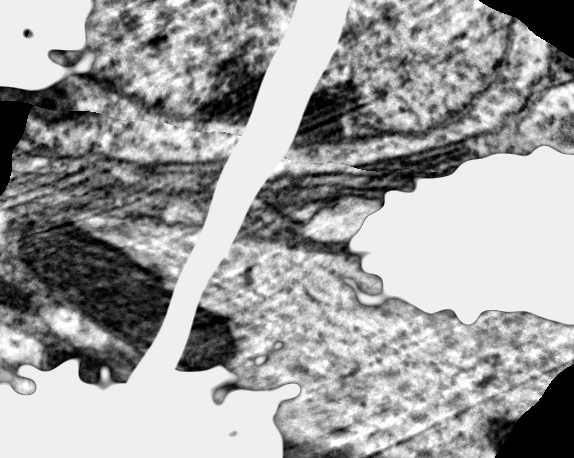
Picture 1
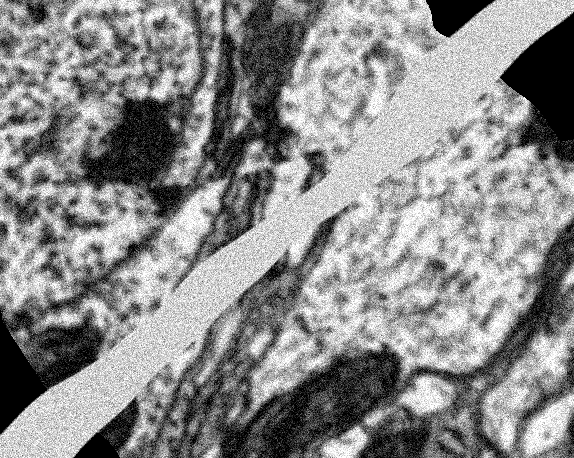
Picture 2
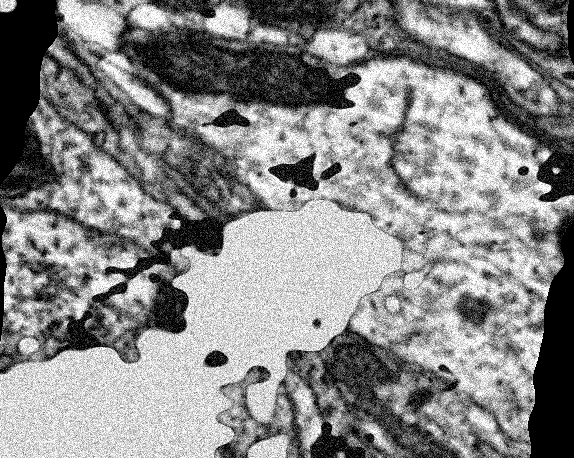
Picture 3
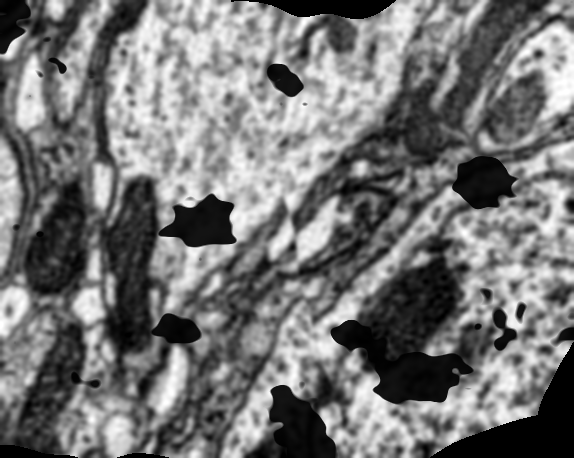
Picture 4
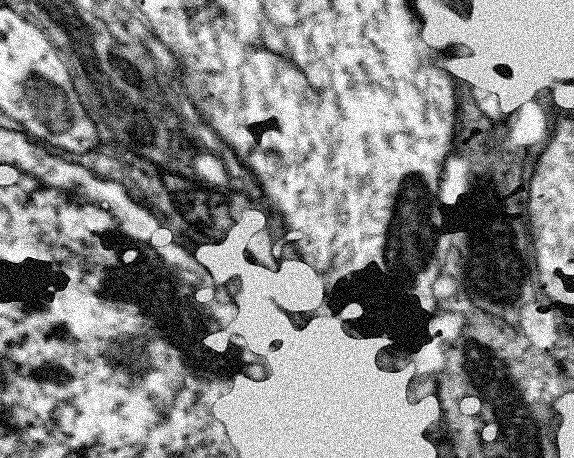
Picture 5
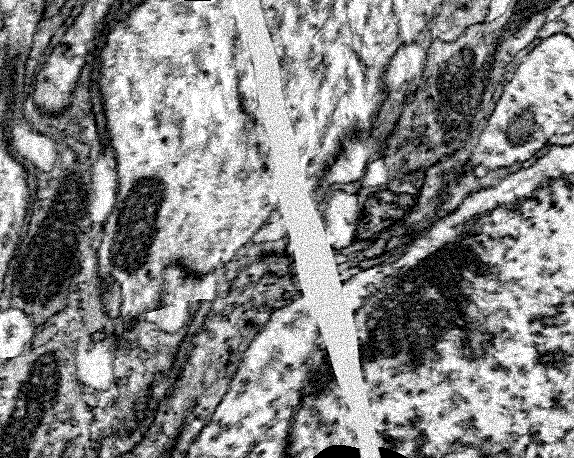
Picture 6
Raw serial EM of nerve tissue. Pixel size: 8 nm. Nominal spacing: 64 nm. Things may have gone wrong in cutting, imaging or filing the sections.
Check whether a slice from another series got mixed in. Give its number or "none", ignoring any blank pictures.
none

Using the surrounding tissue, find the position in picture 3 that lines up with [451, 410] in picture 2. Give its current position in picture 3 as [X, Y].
[352, 25]

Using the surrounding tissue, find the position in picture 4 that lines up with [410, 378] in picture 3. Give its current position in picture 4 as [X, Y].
[418, 79]

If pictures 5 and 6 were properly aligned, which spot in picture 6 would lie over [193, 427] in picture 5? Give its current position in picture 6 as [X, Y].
[419, 405]

